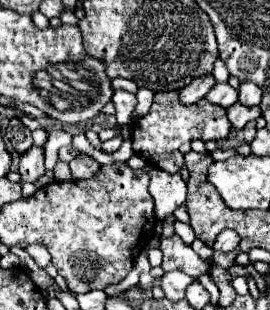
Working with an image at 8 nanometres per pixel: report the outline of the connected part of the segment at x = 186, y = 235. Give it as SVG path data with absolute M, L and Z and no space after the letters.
M178 220L174 223L175 233L182 239L186 245L191 245L195 240L194 231L190 225L180 222Z

